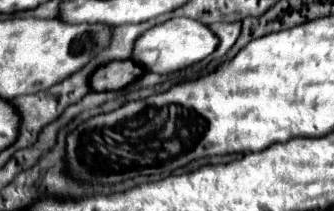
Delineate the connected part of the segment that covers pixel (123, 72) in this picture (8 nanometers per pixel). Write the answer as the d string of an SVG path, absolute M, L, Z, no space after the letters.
M133 59L115 61L93 73L91 87L93 87L93 91L119 91L119 89L127 87L129 83L137 81L143 73L145 73L145 69L139 63L135 63Z

